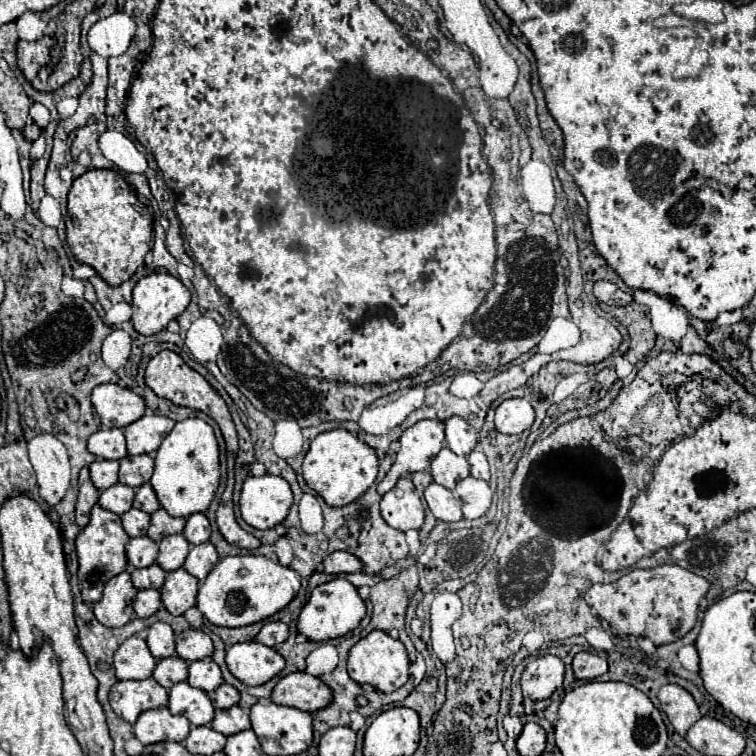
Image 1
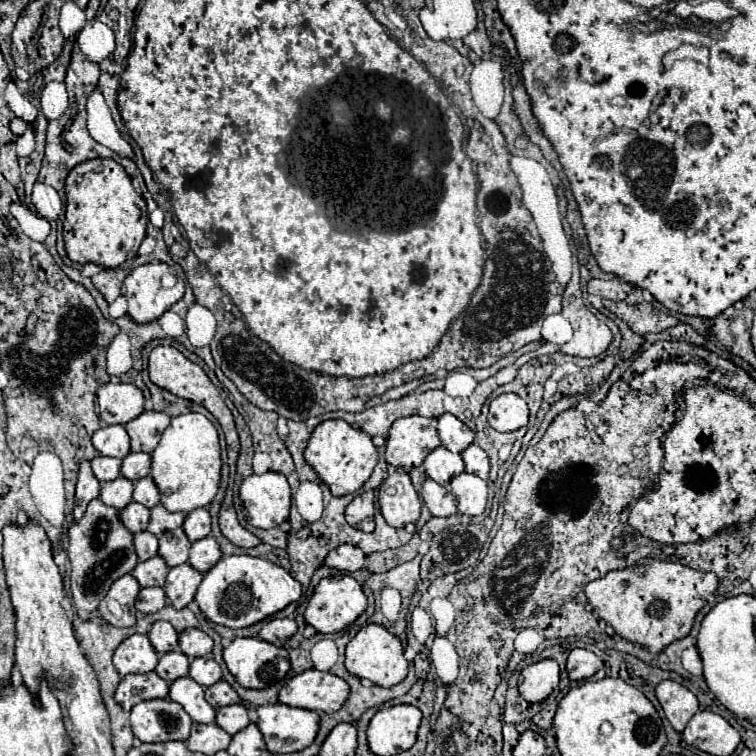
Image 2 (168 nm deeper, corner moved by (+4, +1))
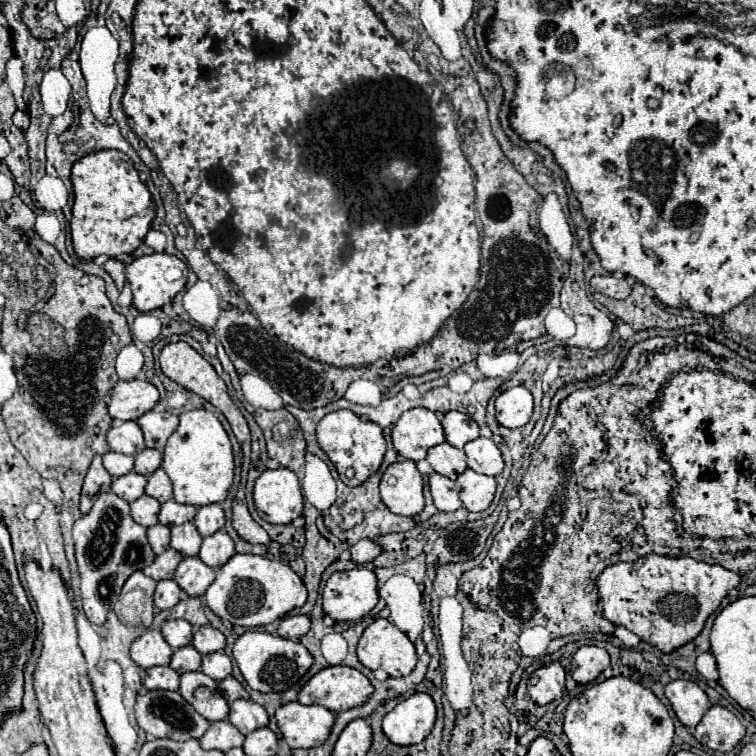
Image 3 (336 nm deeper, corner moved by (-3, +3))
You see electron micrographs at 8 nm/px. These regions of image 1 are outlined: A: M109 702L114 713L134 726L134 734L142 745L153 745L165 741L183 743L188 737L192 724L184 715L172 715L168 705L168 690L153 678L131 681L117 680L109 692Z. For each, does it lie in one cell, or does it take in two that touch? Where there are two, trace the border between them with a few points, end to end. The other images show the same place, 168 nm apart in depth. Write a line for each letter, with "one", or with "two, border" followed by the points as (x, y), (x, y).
A: two, border (165, 706), (145, 710), (133, 723), (134, 725)

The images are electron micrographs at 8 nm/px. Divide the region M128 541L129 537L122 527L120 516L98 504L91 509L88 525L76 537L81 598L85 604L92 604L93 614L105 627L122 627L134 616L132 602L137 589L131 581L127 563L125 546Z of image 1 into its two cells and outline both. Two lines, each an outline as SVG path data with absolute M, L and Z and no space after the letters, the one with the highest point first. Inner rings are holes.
M98 504L91 509L88 525L76 537L76 553L78 558L78 582L80 582L81 598L85 604L95 604L101 599L105 583L129 569L125 546L129 537L122 527L119 515L107 511Z
M130 569L123 571L105 583L99 601L92 604L93 614L105 627L122 627L134 616L132 607L137 589L131 581Z

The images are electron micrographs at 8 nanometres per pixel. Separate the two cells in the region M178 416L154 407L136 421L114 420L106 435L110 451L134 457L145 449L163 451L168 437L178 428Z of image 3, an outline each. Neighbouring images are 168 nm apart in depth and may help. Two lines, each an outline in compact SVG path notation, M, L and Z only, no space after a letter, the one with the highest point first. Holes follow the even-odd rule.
M154 407L136 420L143 433L145 449L163 451L168 437L178 428L178 416L161 407Z
M114 420L106 435L110 451L134 457L145 450L143 433L136 421Z

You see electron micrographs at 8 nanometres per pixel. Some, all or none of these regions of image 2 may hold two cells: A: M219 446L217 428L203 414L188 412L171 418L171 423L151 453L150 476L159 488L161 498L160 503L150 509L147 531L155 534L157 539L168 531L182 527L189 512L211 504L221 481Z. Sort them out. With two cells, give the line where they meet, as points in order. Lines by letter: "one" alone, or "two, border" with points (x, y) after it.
A: two, border (159, 503), (170, 511), (180, 511), (185, 515)

